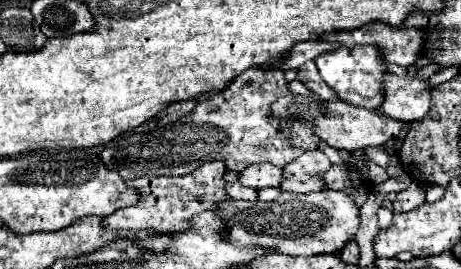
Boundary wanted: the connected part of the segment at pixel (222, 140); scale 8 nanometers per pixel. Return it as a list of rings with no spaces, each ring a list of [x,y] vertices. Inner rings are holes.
[[[249,68],[247,72],[239,74],[223,92],[211,94],[197,102],[197,106],[181,120],[155,128],[147,134],[129,130],[111,140],[99,156],[109,168],[117,168],[125,180],[145,176],[147,172],[155,172],[157,176],[179,176],[211,160],[223,160],[227,168],[235,172],[265,160],[283,166],[293,162],[303,152],[317,150],[321,142],[313,132],[313,120],[283,120],[271,112],[271,104],[277,102],[277,98],[291,94],[293,92],[289,90],[283,70]]]

